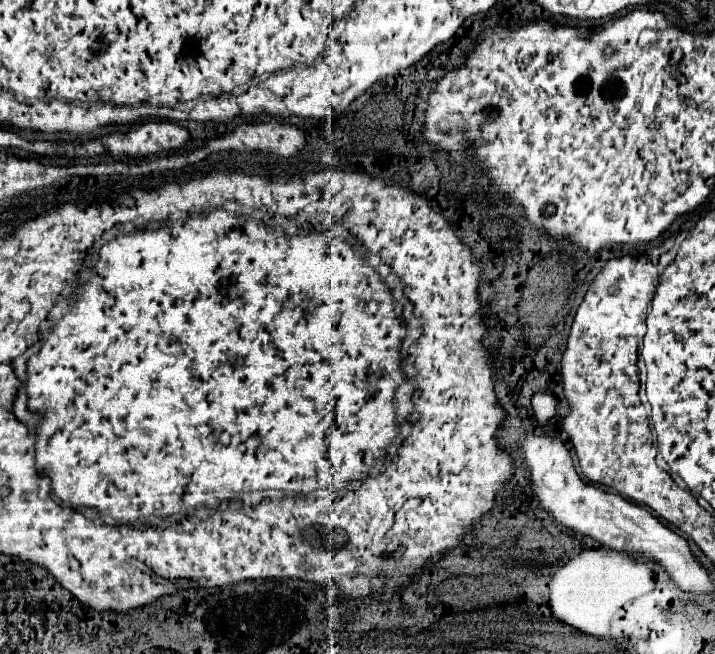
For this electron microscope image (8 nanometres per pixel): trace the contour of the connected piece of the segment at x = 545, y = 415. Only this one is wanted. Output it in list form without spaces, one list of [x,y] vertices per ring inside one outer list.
[[[535,392],[533,394],[533,400],[531,400],[531,404],[533,404],[533,410],[535,410],[535,416],[537,416],[537,422],[543,426],[543,428],[547,428],[547,422],[555,416],[555,398],[551,398],[551,396],[547,396],[545,392]]]

